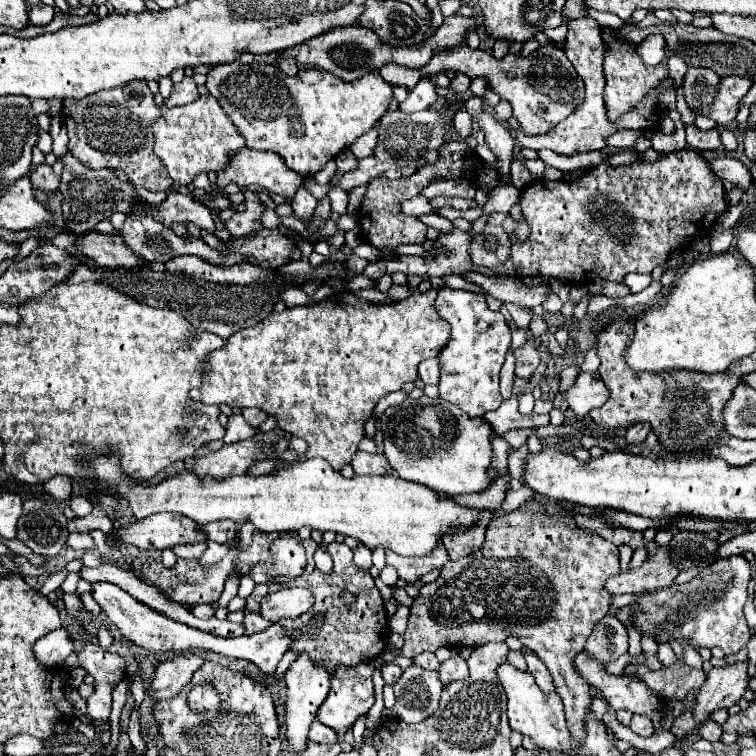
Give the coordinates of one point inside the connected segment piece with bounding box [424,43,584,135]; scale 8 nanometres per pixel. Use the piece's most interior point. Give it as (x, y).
(543, 88)

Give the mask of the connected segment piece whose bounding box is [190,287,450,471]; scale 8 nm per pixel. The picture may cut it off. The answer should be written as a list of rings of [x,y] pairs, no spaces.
[[[414,287],[410,297],[402,299],[402,301],[396,301],[396,303],[368,303],[368,301],[356,297],[350,291],[334,291],[328,299],[324,299],[320,303],[312,303],[312,305],[306,305],[306,307],[292,307],[292,309],[286,309],[282,313],[270,313],[256,327],[248,327],[244,331],[236,331],[236,335],[230,335],[222,349],[208,355],[202,385],[200,385],[200,389],[192,389],[190,397],[200,401],[200,403],[206,403],[206,405],[208,403],[214,403],[214,405],[228,403],[230,407],[240,407],[240,409],[242,407],[256,407],[256,409],[268,413],[270,417],[274,417],[282,431],[286,431],[294,437],[302,437],[308,443],[306,453],[300,455],[298,461],[304,461],[304,459],[310,459],[310,457],[322,457],[336,471],[340,471],[344,465],[348,465],[352,461],[354,453],[358,451],[358,443],[364,439],[364,423],[372,417],[372,409],[376,407],[378,399],[392,393],[392,391],[402,389],[404,383],[416,381],[418,379],[418,371],[416,371],[418,363],[424,361],[424,359],[430,359],[430,357],[438,357],[444,343],[448,343],[450,327],[448,327],[448,323],[444,323],[440,319],[440,315],[436,315],[436,311],[432,311],[434,309],[432,307],[434,299],[436,299],[436,289],[432,289],[432,287],[426,293],[418,293],[416,287]]]

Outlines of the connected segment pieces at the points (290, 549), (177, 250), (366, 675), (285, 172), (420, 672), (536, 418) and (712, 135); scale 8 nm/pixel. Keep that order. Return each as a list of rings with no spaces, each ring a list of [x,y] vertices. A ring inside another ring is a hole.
[[[280,535],[270,545],[270,559],[256,564],[250,573],[250,578],[256,584],[274,583],[274,581],[288,583],[298,575],[302,575],[304,567],[306,567],[306,553],[300,541],[290,535]]]
[[[132,215],[126,217],[124,225],[116,231],[116,235],[120,235],[124,239],[124,243],[134,251],[136,257],[140,257],[142,261],[146,263],[164,263],[172,257],[180,257],[180,255],[198,255],[202,257],[204,261],[212,263],[212,265],[222,265],[222,267],[228,267],[228,265],[234,265],[234,263],[242,263],[244,261],[249,261],[248,258],[242,257],[241,255],[222,255],[220,251],[214,251],[212,247],[208,247],[202,239],[194,237],[194,235],[176,235],[172,229],[168,227],[160,227],[160,223],[156,223],[156,219],[148,219],[148,215],[140,217],[140,219],[132,219]]]
[[[360,663],[358,667],[338,667],[336,675],[332,677],[332,687],[326,701],[320,705],[318,721],[332,727],[338,737],[342,737],[358,717],[366,715],[368,709],[374,705],[374,687],[372,687],[372,663]]]
[[[244,147],[244,151],[236,151],[236,155],[228,159],[224,171],[218,171],[218,187],[230,183],[236,183],[238,187],[256,185],[282,197],[294,197],[296,189],[302,185],[302,177],[288,169],[280,155]]]
[[[416,665],[404,669],[400,681],[394,683],[394,717],[404,723],[422,723],[436,711],[442,689],[436,671],[426,671]]]
[[[512,393],[512,397],[506,399],[496,411],[488,411],[482,417],[492,427],[492,431],[496,431],[496,435],[502,435],[510,429],[534,429],[534,427],[542,427],[542,425],[550,423],[548,415],[518,413],[518,395],[516,393]]]
[[[694,125],[686,127],[686,143],[690,149],[704,153],[704,151],[716,151],[720,147],[720,133],[716,129],[712,131],[700,131]]]

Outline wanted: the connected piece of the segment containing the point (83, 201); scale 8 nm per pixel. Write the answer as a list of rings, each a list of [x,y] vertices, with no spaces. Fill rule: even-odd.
[[[64,155],[60,157],[64,163],[62,171],[62,183],[60,183],[60,193],[62,193],[62,219],[64,227],[68,233],[80,235],[86,231],[92,231],[102,219],[110,219],[112,213],[124,213],[132,211],[132,199],[142,199],[134,185],[120,181],[110,169],[88,169],[84,167],[76,157]]]

